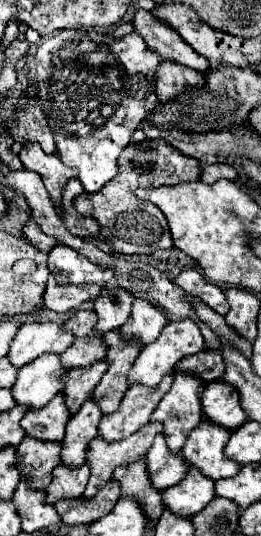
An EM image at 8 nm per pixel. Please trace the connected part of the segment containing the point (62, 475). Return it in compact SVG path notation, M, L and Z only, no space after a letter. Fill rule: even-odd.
M88 462L80 468L68 468L66 464L58 464L52 472L52 482L46 488L46 500L50 504L58 502L60 498L80 498L84 494L86 482L88 482L90 466Z

